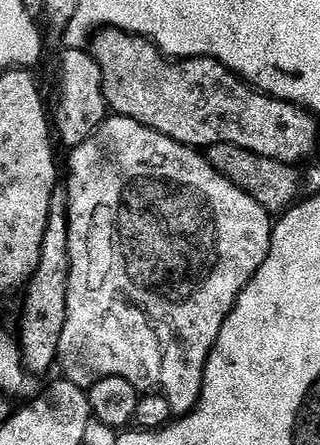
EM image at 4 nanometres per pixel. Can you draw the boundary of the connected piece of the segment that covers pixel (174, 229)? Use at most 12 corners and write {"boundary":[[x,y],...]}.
{"boundary":[[108,116],[65,165],[58,368],[191,413],[273,217]]}

